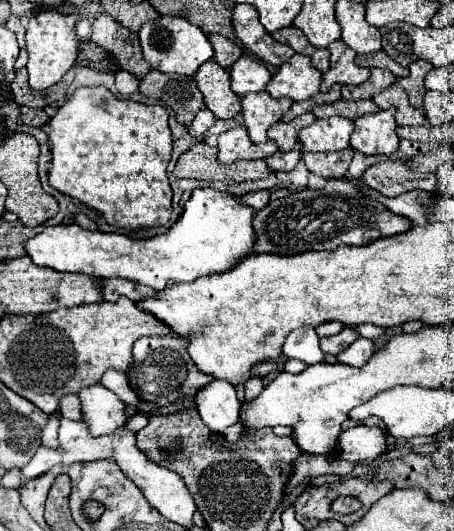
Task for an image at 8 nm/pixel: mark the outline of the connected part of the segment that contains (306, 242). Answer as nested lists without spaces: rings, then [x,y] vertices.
[[[330,179],[322,191],[302,189],[286,199],[270,201],[254,215],[252,227],[256,243],[250,255],[298,255],[304,251],[332,251],[340,245],[366,245],[380,237],[400,235],[412,227],[412,221],[384,209],[344,179]]]

